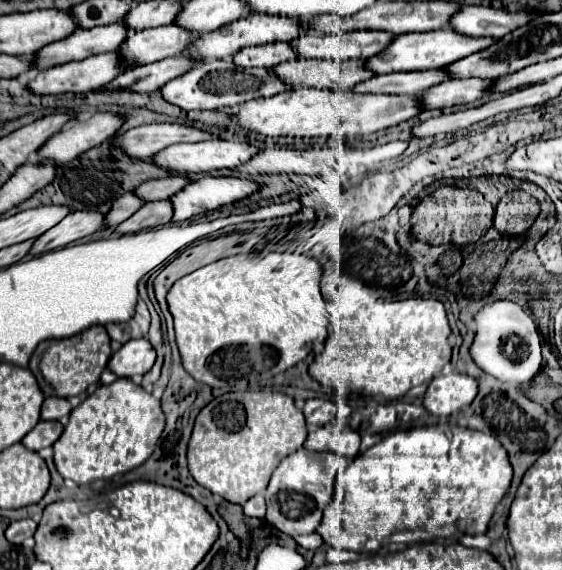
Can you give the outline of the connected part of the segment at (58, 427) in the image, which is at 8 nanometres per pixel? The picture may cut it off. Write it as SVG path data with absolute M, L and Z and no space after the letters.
M39 421L23 439L21 443L31 449L39 451L43 447L51 447L63 433L63 425L59 421Z

